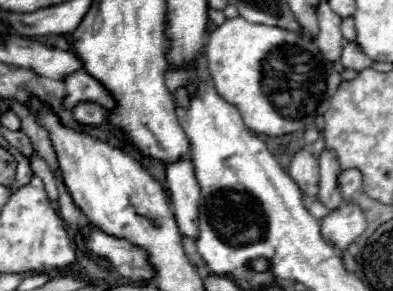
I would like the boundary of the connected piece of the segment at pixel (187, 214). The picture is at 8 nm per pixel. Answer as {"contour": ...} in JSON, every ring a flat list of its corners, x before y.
{"contour":[[182,158,166,166,166,182,170,192,172,210,182,236,192,240,198,238,198,202,200,188,194,176,194,164,190,158]]}

